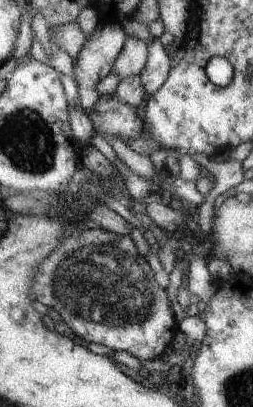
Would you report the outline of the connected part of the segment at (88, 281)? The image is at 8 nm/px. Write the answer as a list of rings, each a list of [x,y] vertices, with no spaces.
[[[100,228],[72,232],[62,238],[62,244],[36,268],[32,298],[60,312],[70,326],[68,334],[127,352],[145,364],[160,358],[179,332],[166,289],[156,283],[137,245],[128,236]]]

